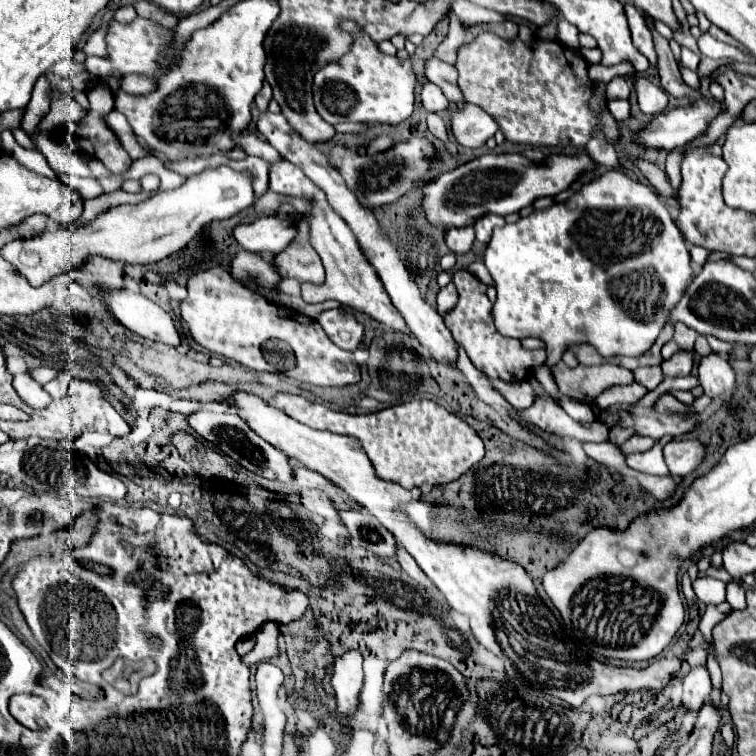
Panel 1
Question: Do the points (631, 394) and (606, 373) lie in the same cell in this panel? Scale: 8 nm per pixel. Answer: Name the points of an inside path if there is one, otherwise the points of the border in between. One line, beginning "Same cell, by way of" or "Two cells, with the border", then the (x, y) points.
Two cells, with the border (593, 404), (595, 398), (598, 395), (600, 395), (600, 393), (605, 388), (614, 385), (629, 385), (634, 383)

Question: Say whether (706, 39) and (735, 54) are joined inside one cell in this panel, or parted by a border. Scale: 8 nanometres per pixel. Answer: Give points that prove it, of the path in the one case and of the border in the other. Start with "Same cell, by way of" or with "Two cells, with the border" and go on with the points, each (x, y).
Same cell, by way of (721, 52)

